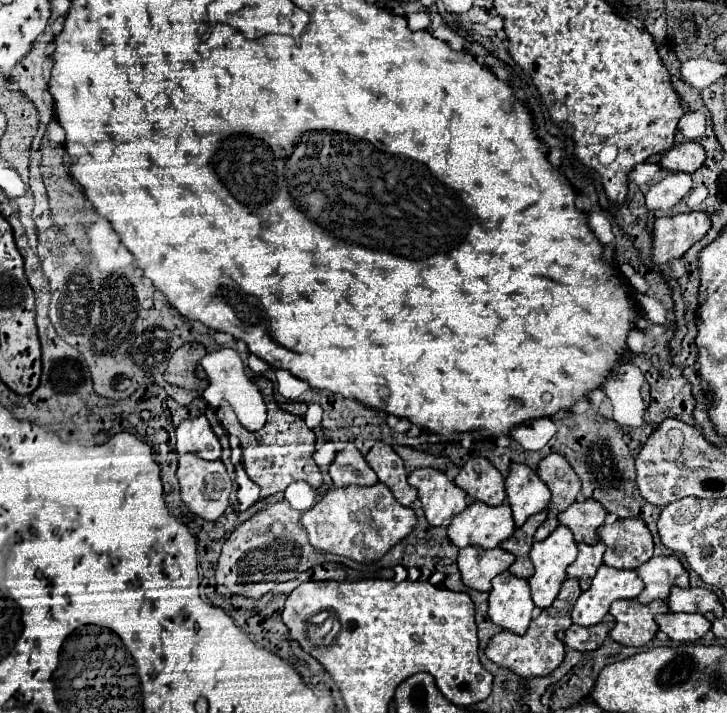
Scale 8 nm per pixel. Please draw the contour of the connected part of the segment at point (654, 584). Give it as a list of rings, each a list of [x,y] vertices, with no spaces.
[[[674,555],[652,557],[638,567],[638,575],[644,581],[644,591],[638,595],[642,605],[648,605],[648,601],[654,599],[668,599],[672,585],[688,587],[688,573]]]

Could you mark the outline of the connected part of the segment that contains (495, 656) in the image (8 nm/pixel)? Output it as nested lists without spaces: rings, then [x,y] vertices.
[[[566,579],[562,583],[562,589],[556,597],[556,603],[552,603],[552,607],[548,609],[542,609],[540,615],[536,619],[532,619],[528,631],[520,637],[520,635],[514,635],[510,631],[500,631],[498,635],[494,635],[486,647],[486,657],[500,665],[500,667],[506,667],[510,671],[514,671],[516,675],[520,677],[540,677],[540,675],[548,675],[552,673],[564,659],[564,643],[556,637],[558,631],[564,631],[572,625],[572,617],[570,617],[570,611],[576,603],[576,599],[580,597],[580,585],[578,585],[578,579]]]

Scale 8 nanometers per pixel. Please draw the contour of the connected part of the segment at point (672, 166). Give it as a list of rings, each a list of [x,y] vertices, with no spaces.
[[[686,141],[680,145],[674,145],[672,149],[662,153],[660,165],[668,171],[682,171],[682,173],[694,173],[704,163],[704,147],[696,141]]]

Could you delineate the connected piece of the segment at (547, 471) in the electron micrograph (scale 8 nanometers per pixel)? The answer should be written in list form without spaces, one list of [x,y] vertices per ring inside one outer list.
[[[556,453],[540,461],[538,475],[542,481],[546,481],[552,493],[552,501],[548,505],[548,519],[542,523],[542,527],[534,535],[536,541],[544,541],[558,527],[556,515],[576,501],[576,493],[578,493],[576,485],[580,485],[580,479],[570,467],[570,463],[562,455],[556,455]]]

